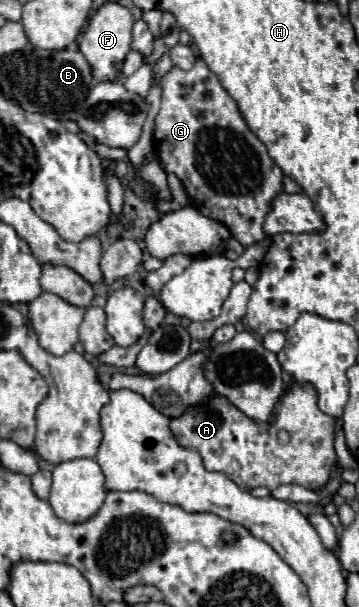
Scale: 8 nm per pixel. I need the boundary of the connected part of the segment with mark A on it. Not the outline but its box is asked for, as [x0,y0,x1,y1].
[170,382,336,490]

